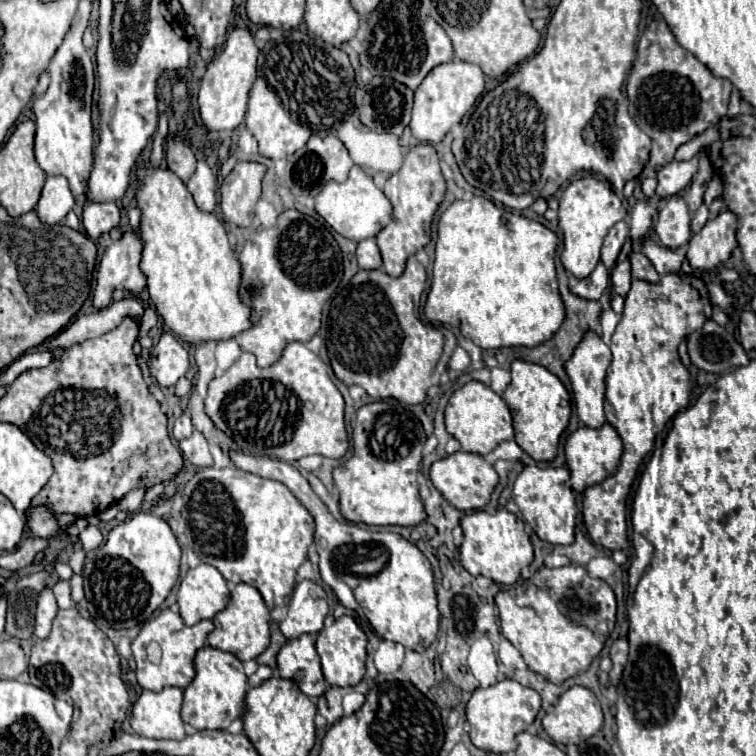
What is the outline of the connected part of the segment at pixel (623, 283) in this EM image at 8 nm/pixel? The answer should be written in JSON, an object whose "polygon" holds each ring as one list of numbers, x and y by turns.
{"polygon":[[621,258,617,264,615,264,615,268,613,268,613,272,611,272,611,286,613,286,613,290,619,294,619,296,627,296,627,292,629,292,629,286,631,286,631,264,629,264,629,260,627,258]]}

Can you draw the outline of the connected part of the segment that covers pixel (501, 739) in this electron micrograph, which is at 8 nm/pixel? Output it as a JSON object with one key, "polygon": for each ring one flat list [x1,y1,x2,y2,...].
{"polygon":[[501,680,489,688,477,688,465,706,467,722,471,724,471,742,487,752,505,754,517,748,515,736,523,732,537,716,541,708,541,698,535,690,521,686,515,680]]}

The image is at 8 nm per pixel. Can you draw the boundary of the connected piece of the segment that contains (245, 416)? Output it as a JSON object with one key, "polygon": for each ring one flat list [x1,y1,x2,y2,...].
{"polygon":[[301,342,287,344,281,358,269,368,259,368,255,364,255,356,243,352,241,358,223,376,217,376,209,382,205,414,243,452,249,452,253,456,273,456,283,462,293,462,309,454,343,458,349,448,343,424,343,396,331,382,325,362,317,354,307,350,307,346,303,346]]}

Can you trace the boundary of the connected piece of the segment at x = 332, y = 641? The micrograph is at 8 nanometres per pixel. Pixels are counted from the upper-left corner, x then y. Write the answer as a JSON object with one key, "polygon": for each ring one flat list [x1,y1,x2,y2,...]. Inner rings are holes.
{"polygon":[[341,616,331,626,323,628,317,634,315,644,317,644,317,652,319,652,319,658,321,658,321,666,323,666,323,676,331,686,353,688,361,682,361,678,365,674,367,636,351,616]]}

